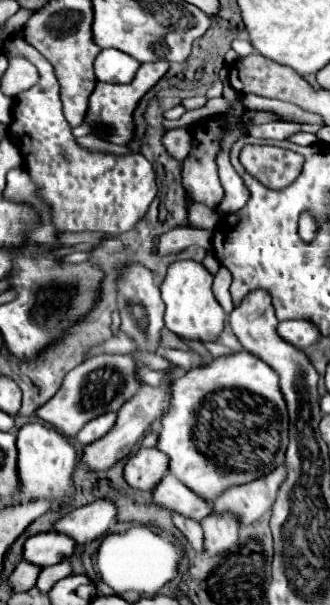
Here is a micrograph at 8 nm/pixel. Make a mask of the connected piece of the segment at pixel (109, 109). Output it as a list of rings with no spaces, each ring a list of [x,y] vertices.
[[[152,62],[152,64],[142,64],[136,78],[132,80],[132,84],[104,84],[98,82],[92,96],[90,96],[90,106],[88,112],[84,116],[84,122],[96,122],[96,120],[108,120],[108,140],[116,142],[116,144],[130,144],[134,138],[134,110],[138,106],[138,102],[142,100],[142,96],[168,72],[170,64],[168,62]]]

